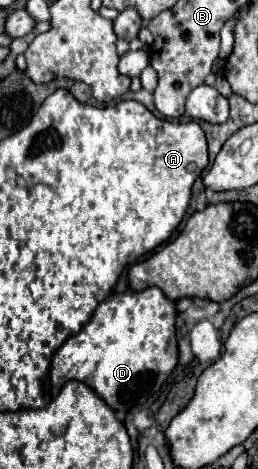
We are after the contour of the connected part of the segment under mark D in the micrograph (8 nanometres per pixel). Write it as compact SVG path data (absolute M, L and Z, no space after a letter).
M155 286L140 292L112 294L97 306L93 318L81 328L81 332L65 340L65 344L55 352L49 368L51 396L55 396L61 390L61 384L77 380L87 384L115 412L127 412L131 408L141 406L151 394L155 394L161 388L161 384L177 364L175 316L175 302L167 300L165 294Z

